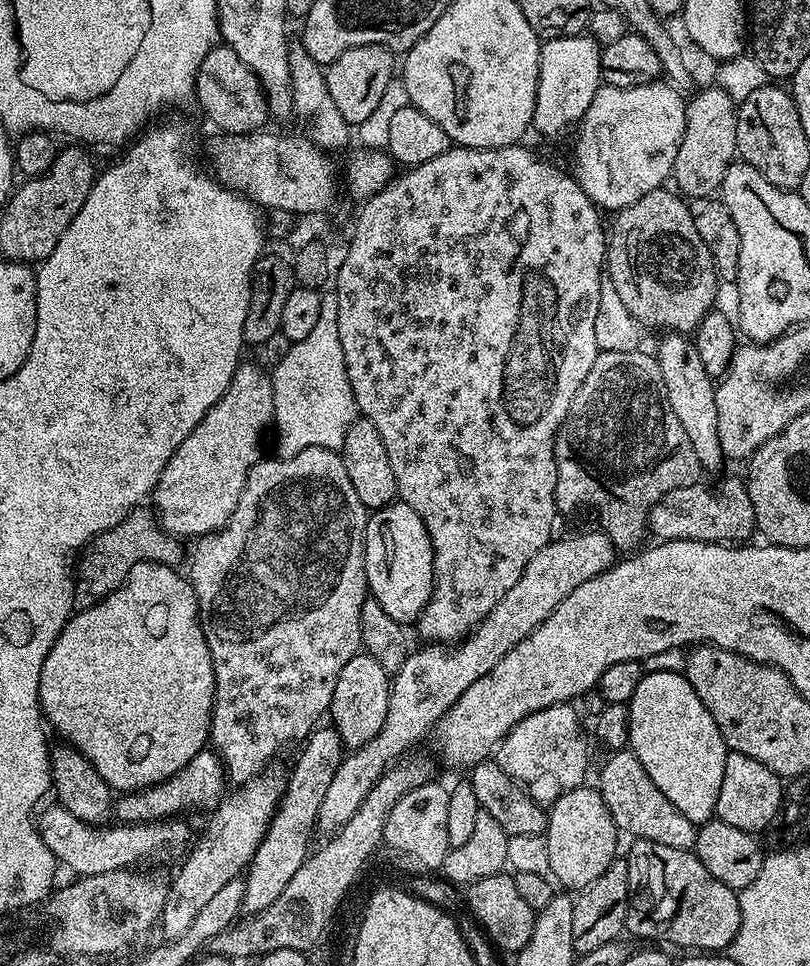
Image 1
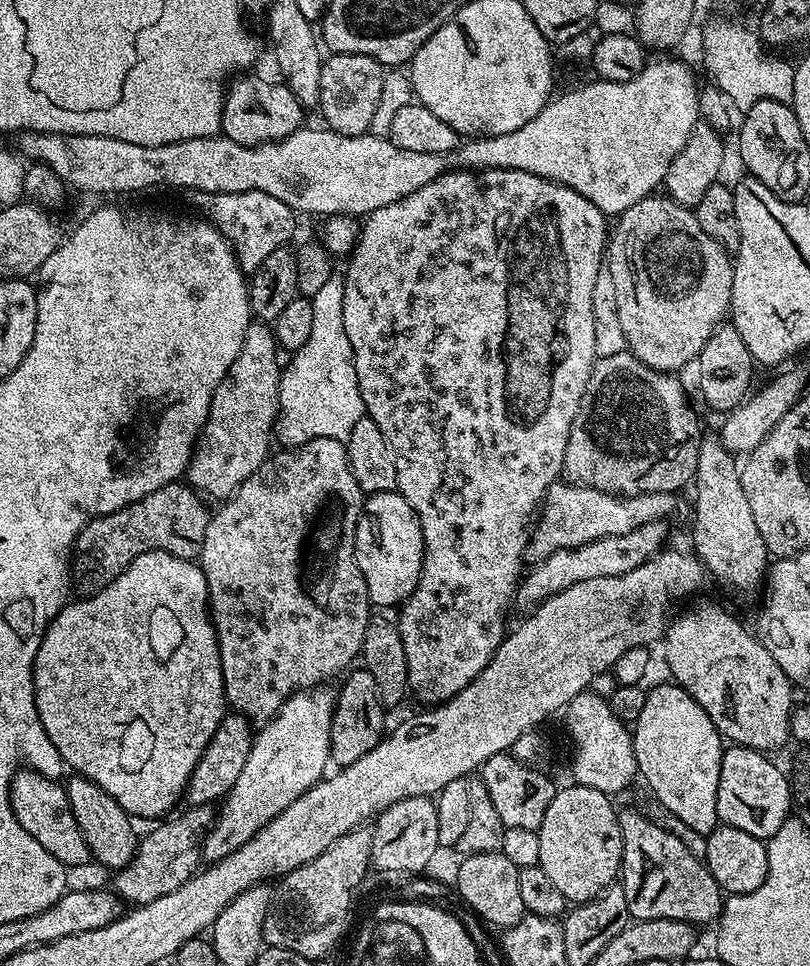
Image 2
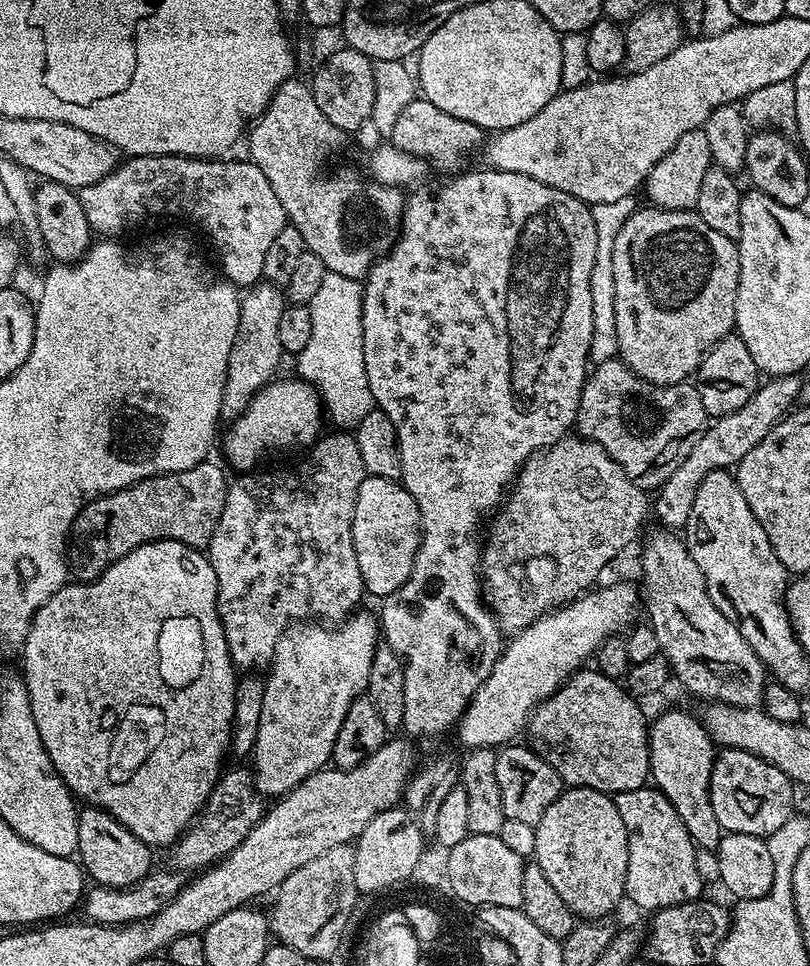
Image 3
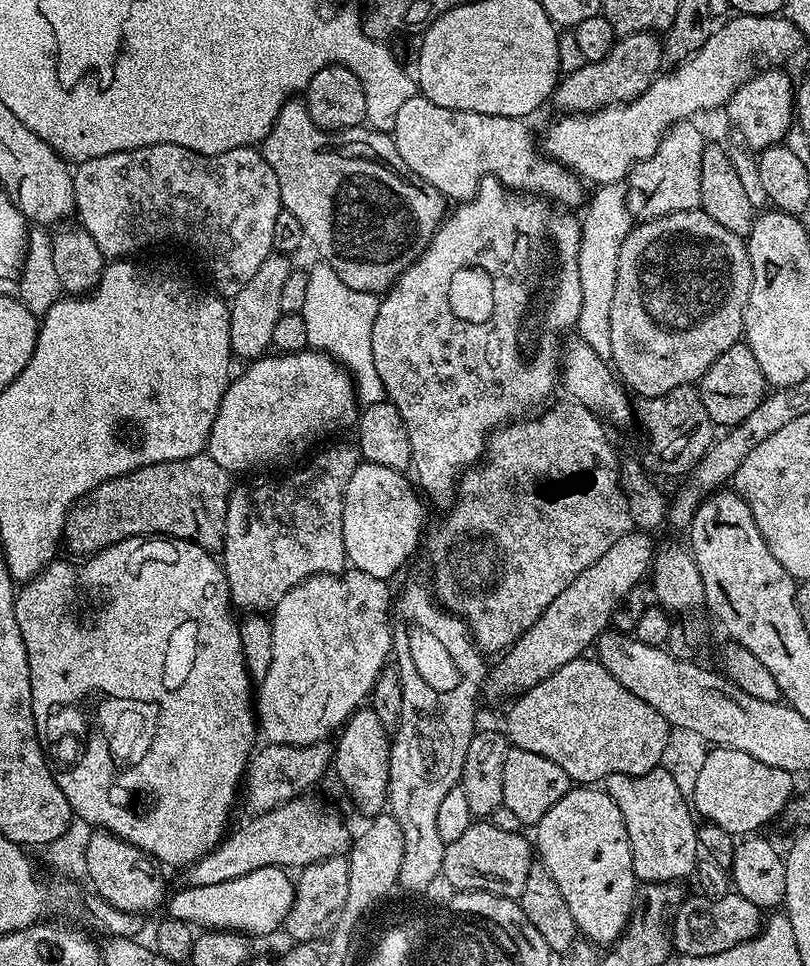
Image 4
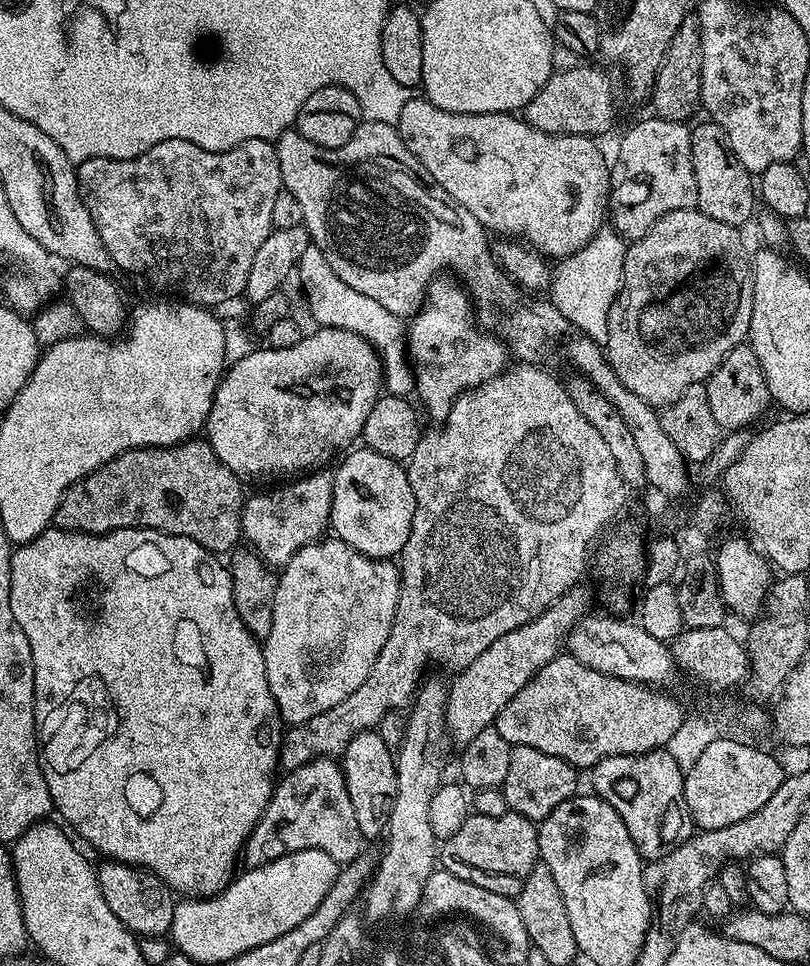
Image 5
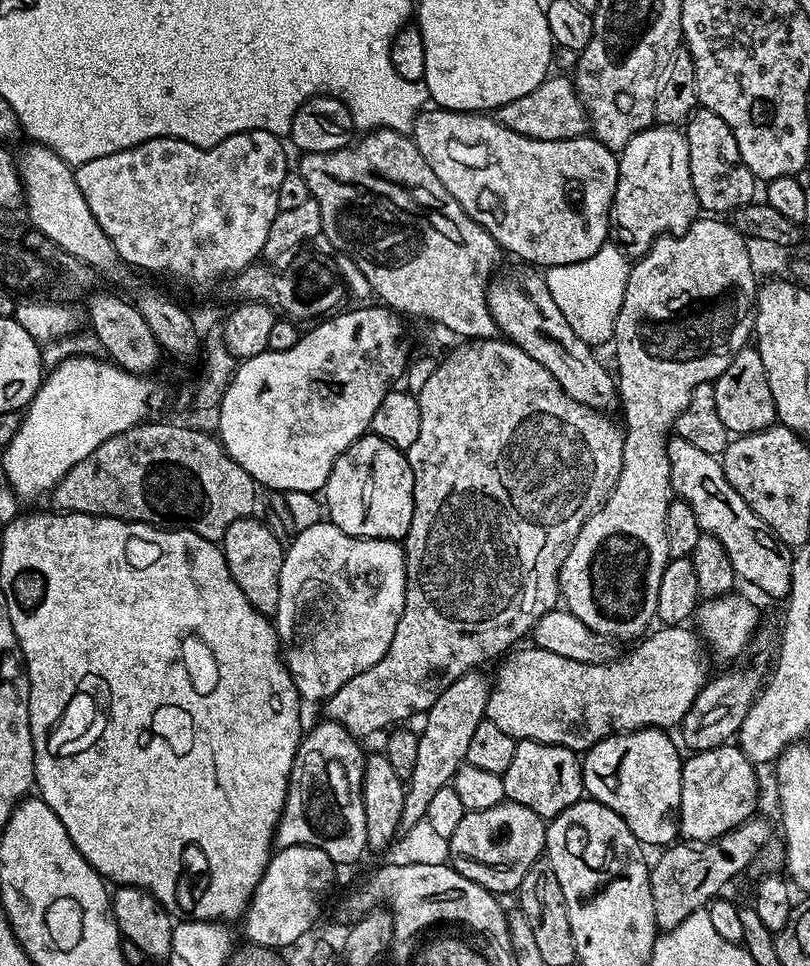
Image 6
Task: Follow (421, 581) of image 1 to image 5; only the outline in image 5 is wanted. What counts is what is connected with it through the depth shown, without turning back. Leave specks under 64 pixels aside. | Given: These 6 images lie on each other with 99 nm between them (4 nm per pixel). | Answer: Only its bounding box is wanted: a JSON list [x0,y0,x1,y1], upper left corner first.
[330,446,416,560]

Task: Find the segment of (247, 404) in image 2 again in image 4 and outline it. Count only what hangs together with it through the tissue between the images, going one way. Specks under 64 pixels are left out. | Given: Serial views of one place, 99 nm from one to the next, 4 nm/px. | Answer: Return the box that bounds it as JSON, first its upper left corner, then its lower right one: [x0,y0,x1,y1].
[228,254,294,362]

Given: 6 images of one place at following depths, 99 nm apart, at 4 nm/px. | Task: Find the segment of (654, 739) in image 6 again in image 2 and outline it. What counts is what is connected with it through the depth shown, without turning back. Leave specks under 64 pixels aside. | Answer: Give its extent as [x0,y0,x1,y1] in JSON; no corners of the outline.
[619,808,726,926]

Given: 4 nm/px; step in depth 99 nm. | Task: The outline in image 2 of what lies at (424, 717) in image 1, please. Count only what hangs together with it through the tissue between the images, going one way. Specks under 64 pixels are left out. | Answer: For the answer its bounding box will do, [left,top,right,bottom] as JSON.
[518,520,668,606]

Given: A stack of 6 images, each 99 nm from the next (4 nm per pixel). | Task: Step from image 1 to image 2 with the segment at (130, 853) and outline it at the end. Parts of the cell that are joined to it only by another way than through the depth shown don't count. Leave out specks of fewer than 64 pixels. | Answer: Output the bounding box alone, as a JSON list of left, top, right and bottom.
[10,771,89,870]

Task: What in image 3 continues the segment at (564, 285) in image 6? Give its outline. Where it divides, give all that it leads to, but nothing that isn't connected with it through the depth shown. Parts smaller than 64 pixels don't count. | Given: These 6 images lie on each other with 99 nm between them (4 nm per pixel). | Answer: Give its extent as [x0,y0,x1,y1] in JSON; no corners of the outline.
[588,195,638,365]

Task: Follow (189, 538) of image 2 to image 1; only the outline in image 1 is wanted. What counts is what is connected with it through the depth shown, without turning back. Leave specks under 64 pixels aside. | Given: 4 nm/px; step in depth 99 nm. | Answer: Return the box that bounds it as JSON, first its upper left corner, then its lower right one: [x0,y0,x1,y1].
[73,506,186,609]

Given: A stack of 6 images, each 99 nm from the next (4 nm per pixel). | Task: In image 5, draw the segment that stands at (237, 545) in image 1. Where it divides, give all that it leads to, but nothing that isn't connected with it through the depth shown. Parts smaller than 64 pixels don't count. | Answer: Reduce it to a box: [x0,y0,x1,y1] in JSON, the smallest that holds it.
[240,470,333,566]

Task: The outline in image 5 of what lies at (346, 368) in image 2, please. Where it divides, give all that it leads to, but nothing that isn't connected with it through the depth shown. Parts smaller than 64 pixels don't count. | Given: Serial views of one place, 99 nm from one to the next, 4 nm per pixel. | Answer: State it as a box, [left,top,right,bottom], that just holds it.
[298,246,414,397]

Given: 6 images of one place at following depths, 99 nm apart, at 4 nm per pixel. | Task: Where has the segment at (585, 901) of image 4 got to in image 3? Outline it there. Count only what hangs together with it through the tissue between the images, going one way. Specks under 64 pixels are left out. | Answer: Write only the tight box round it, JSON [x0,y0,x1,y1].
[534,788,628,922]

